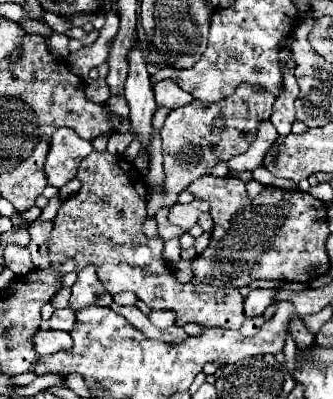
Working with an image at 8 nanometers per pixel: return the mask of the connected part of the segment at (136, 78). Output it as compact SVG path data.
M137 42L129 50L129 76L125 84L125 100L131 108L129 120L133 124L133 130L139 132L143 148L147 150L151 138L151 118L157 110L157 104L153 98L151 76L147 72L145 54Z

